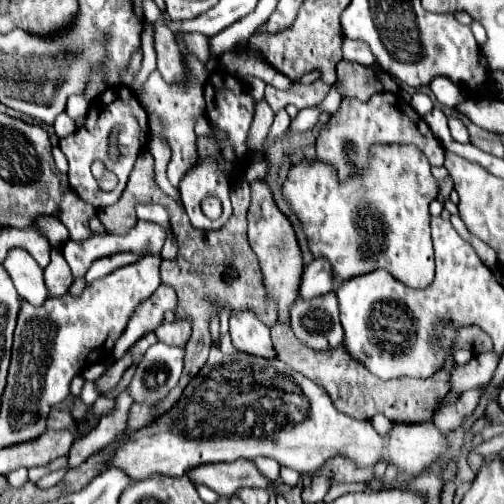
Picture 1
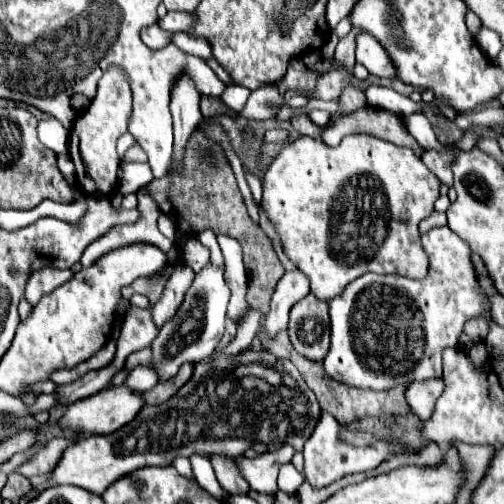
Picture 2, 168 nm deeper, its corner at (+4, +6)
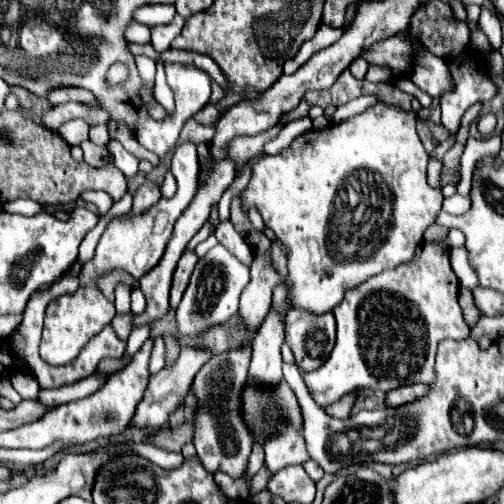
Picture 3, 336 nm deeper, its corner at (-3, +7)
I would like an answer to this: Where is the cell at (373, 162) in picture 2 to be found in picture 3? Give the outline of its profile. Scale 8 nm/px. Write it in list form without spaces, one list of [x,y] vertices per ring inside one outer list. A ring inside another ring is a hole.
[[[374,104],[366,112],[352,116],[344,122],[332,124],[324,130],[308,130],[302,136],[294,138],[292,144],[286,150],[282,150],[280,154],[262,156],[254,162],[250,184],[242,194],[242,210],[244,210],[244,214],[248,214],[248,210],[254,206],[260,212],[266,228],[274,230],[274,234],[290,248],[290,254],[288,254],[288,292],[290,292],[292,308],[306,310],[306,312],[312,312],[318,316],[326,314],[326,312],[334,310],[336,304],[340,304],[340,300],[344,298],[344,292],[348,288],[354,288],[354,286],[366,282],[368,278],[380,274],[382,270],[390,270],[390,268],[396,268],[396,266],[412,260],[414,250],[422,242],[424,230],[430,224],[434,224],[434,218],[442,208],[442,192],[438,188],[434,190],[428,186],[426,166],[428,166],[428,154],[426,154],[426,150],[418,138],[418,132],[416,132],[416,114],[404,112],[400,108],[392,108],[386,104]]]

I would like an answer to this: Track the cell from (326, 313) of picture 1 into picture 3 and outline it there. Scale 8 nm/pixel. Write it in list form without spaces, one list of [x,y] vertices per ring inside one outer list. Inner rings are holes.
[[[288,310],[286,344],[292,348],[294,362],[302,372],[312,372],[328,360],[336,342],[336,320],[332,312],[308,316],[308,312]]]

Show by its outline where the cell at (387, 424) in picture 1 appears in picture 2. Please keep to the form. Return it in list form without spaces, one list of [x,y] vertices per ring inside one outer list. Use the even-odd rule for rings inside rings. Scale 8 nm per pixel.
[[[484,343],[473,345],[468,352],[468,356],[474,365],[480,366],[484,364],[484,362],[488,359],[488,353]]]

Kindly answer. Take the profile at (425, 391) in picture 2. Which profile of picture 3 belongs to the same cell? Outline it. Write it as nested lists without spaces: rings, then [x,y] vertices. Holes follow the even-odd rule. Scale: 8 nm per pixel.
[[[410,384],[404,388],[396,388],[392,392],[386,394],[384,404],[386,406],[400,406],[400,404],[408,404],[412,400],[416,400],[418,396],[424,396],[424,392],[428,392],[428,388],[424,384]]]

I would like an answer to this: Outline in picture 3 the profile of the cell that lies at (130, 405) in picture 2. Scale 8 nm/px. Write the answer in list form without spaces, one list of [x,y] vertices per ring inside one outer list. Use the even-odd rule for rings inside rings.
[[[184,346],[172,366],[166,366],[158,374],[152,376],[152,380],[144,392],[144,400],[136,408],[132,424],[136,428],[164,428],[170,420],[170,414],[176,412],[184,404],[184,398],[186,398],[190,384],[192,384],[192,376],[196,376],[196,372],[202,368],[202,364],[206,364],[210,358],[212,358],[212,352],[206,348]]]

